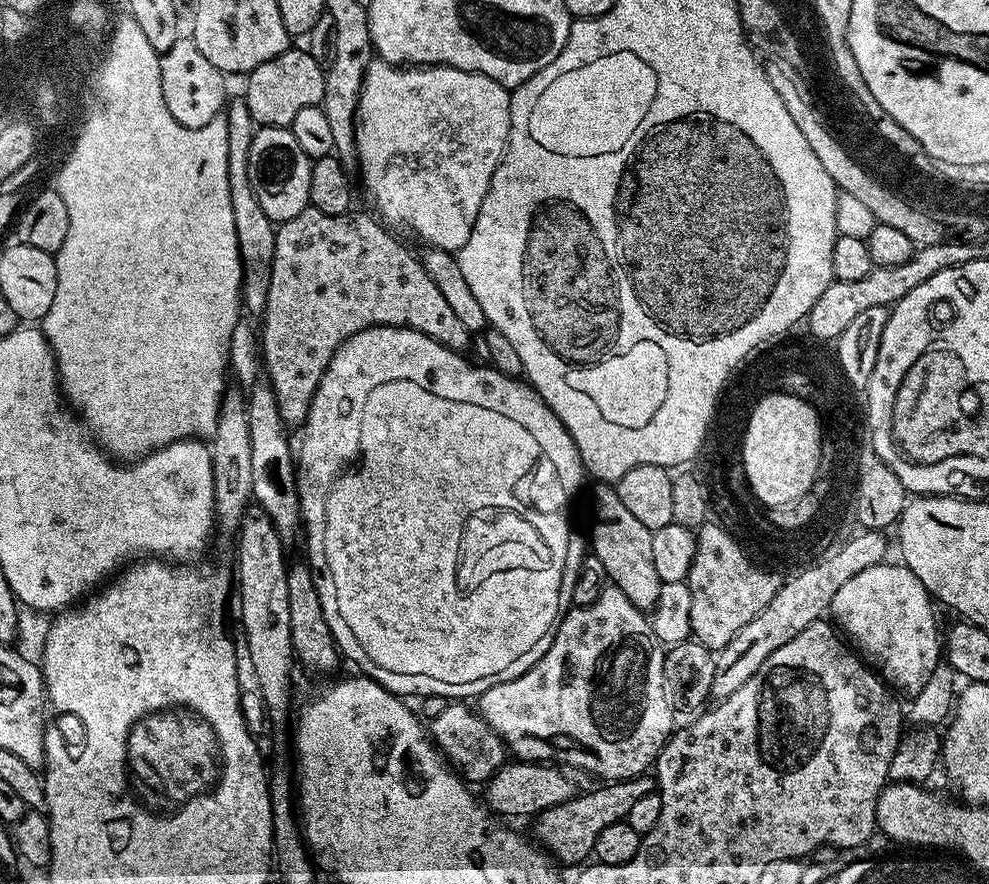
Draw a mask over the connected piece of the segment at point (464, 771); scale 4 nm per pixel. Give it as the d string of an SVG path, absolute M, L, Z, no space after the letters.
M448 702L445 704L448 705L433 718L432 728L430 724L430 739L432 743L439 748L441 756L448 761L449 765L451 765L469 785L483 785L506 763L504 739L480 717L480 713L475 707L467 708L467 706L464 705L467 703L464 702Z

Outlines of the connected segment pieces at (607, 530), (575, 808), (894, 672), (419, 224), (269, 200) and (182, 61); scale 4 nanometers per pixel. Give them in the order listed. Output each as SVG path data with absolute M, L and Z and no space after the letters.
M600 482L595 487L592 492L591 555L602 562L607 579L618 590L622 590L622 594L626 594L626 598L630 598L634 606L641 610L650 610L658 602L661 585L658 570L654 570L652 531L642 526L642 522L638 522L638 518L634 518L630 510L626 510L626 505L622 503L622 498L618 498L611 483Z
M648 774L633 776L631 780L604 782L596 787L600 788L594 789L593 792L581 791L579 794L571 796L566 802L562 802L558 806L550 806L550 810L535 817L535 843L553 861L559 862L561 865L583 865L592 856L592 847L598 834L602 834L602 830L606 830L606 826L614 826L614 822L627 821L634 802L638 802L638 798L646 798L646 794L657 791L655 779Z
M895 563L875 564L854 574L834 595L830 614L835 625L848 634L847 639L856 642L863 659L877 670L884 682L899 695L913 698L941 661L942 642L937 636L934 604L927 590L903 563Z
M381 58L373 59L364 75L364 86L360 91L360 105L356 108L356 147L358 169L360 168L360 176L364 179L364 188L368 191L373 206L376 207L375 215L393 229L405 228L406 231L413 232L428 248L441 248L443 252L459 253L460 248L466 246L466 238L470 238L470 230L474 230L478 210L482 210L482 198L486 198L486 190L490 190L494 170L498 170L504 151L508 149L511 101L509 89L494 82L494 78L486 78L486 74L481 72L467 72L445 64L401 66L387 64Z
M257 127L254 142L250 142L250 186L254 186L258 203L261 204L262 210L266 210L272 221L289 220L302 214L302 210L309 207L311 169L312 161L306 154L302 154L302 146L298 146L291 127Z
M181 38L174 42L170 50L160 58L160 77L162 78L162 98L166 98L166 110L187 128L201 128L209 124L215 116L226 108L224 100L225 73L218 70L202 55L202 50L191 38Z

